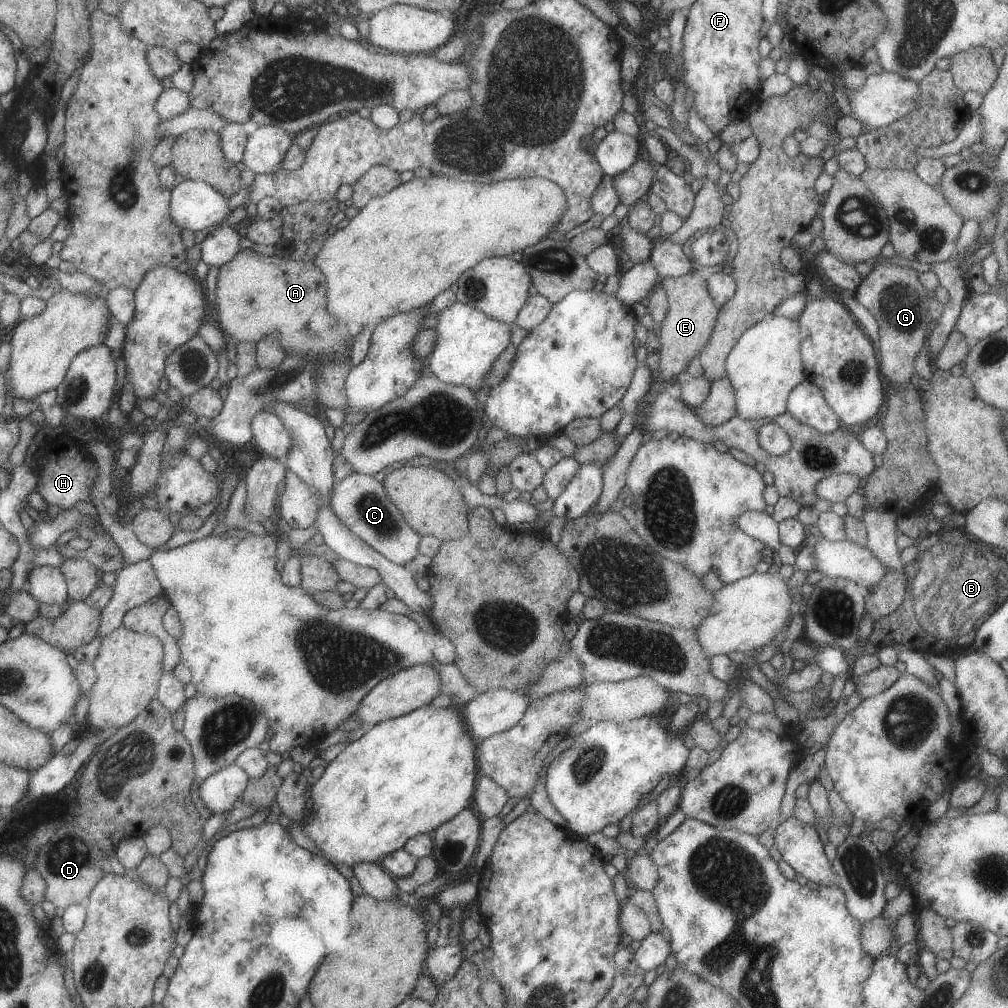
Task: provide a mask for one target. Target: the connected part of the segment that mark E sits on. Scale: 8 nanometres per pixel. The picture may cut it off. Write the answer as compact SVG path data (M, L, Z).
M699 268L692 269L689 274L679 278L662 278L659 286L665 291L668 302L665 320L659 326L658 335L660 348L657 353L657 368L660 381L674 378L679 372L686 370L689 361L705 348L719 310L707 292L704 273Z

